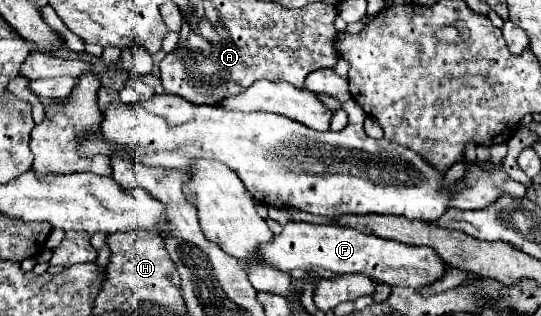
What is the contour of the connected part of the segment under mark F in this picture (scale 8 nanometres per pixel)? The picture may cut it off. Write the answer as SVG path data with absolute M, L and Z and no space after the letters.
M290 222L284 226L280 236L274 236L274 242L264 244L260 250L264 262L292 272L294 268L326 268L340 274L364 274L374 282L386 282L390 286L410 286L424 288L440 280L446 272L446 264L430 246L410 246L394 240L384 240L378 236L360 234L354 228L334 226L334 224L308 224L308 222Z

